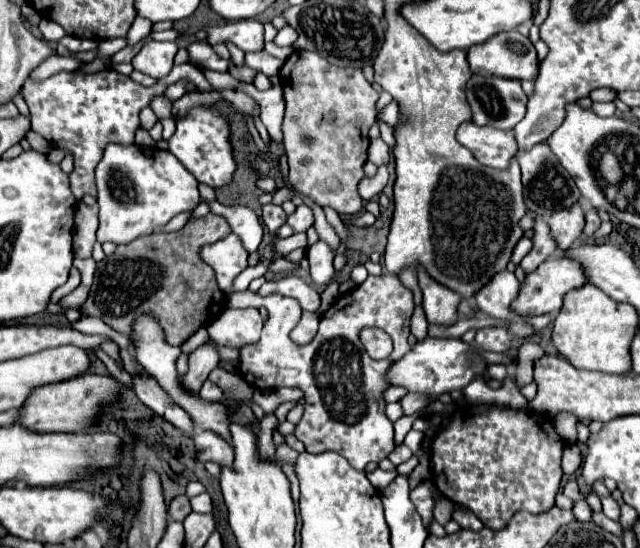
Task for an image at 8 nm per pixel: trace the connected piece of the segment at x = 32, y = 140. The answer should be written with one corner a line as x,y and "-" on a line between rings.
30,130
28,134
26,134
26,140
28,140
28,144
34,148
34,150
38,150
38,152
50,152
50,144
40,136
40,134
36,134
34,130

